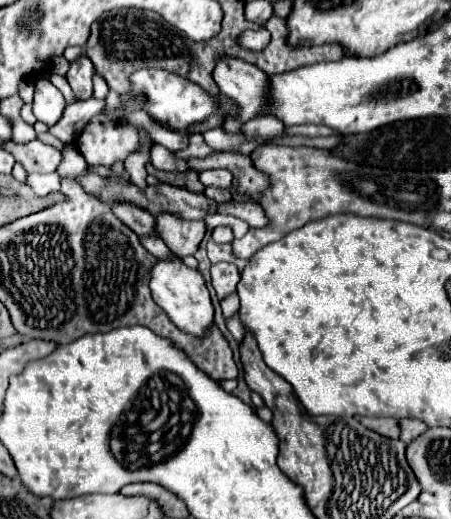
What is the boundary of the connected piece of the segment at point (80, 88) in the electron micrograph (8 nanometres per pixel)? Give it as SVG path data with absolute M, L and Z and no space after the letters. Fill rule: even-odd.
M83 56L83 58L79 58L77 62L71 64L65 78L69 80L77 100L91 98L91 94L93 94L93 76L95 76L95 68L93 68L93 64L87 56Z

